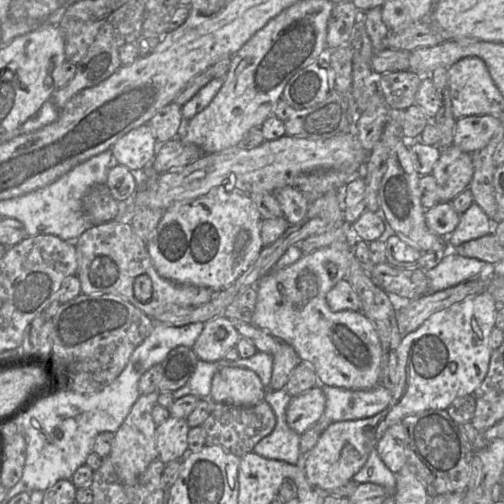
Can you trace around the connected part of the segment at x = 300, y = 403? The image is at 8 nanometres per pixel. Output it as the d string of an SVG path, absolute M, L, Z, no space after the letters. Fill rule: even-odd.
M322 385L292 398L286 410L288 426L302 435L322 417L326 407L326 396Z

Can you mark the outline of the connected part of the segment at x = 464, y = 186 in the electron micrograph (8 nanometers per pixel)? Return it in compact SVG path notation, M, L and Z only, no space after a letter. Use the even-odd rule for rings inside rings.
M454 144L442 149L432 171L439 187L441 202L451 202L469 188L474 173L472 155Z

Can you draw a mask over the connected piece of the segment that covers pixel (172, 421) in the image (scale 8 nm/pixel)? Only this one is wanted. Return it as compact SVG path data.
M170 417L156 427L156 448L158 458L165 464L182 460L188 450L188 432L190 427L183 418Z

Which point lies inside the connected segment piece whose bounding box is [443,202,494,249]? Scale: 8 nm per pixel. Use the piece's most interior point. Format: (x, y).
(474, 223)

